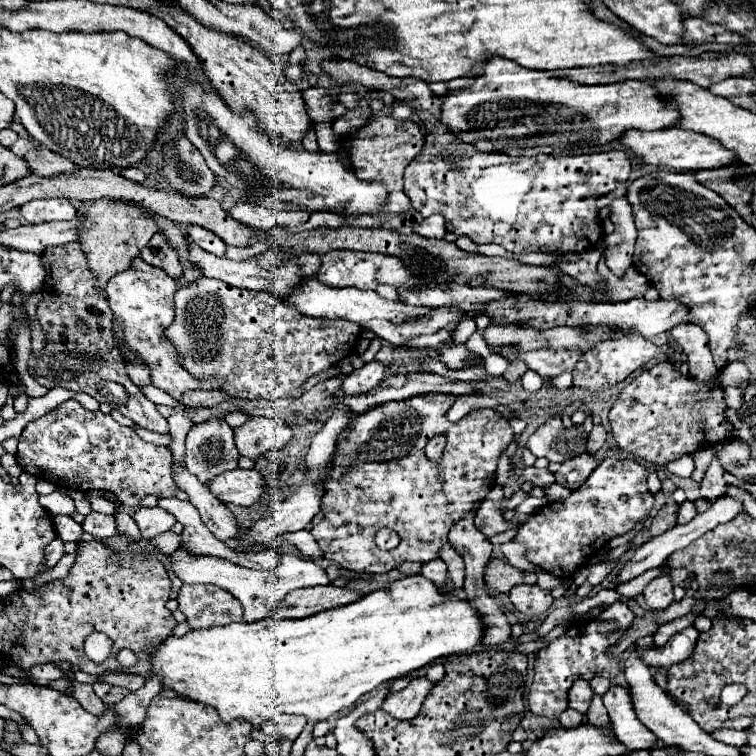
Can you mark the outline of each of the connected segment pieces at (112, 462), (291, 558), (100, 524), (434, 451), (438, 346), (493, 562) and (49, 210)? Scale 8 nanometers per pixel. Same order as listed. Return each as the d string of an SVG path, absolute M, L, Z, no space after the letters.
M76 399L64 401L54 411L34 419L24 427L18 443L16 461L22 467L22 471L32 473L38 479L46 479L60 489L112 491L124 505L138 505L140 499L146 495L172 497L176 491L176 485L170 473L172 453L168 447L158 447L142 441L132 427L124 427L116 423L110 415L104 415L102 411L86 411Z
M176 549L170 555L170 559L172 559L174 573L184 583L188 583L188 585L212 583L212 585L218 585L218 587L230 591L242 603L244 621L264 619L272 609L276 609L282 603L282 599L292 589L310 587L310 585L328 585L330 583L324 567L316 565L312 559L304 559L304 557L296 557L296 555L282 555L276 571L254 571L254 569L246 569L246 567L240 567L240 565L234 565L234 563L226 563L226 559L196 557L196 555L190 555L182 549Z
M92 511L90 515L86 515L82 529L86 533L92 533L96 539L112 537L112 535L116 535L116 519L114 519L114 515L104 515L104 513Z
M436 435L436 437L431 439L426 445L426 455L428 455L428 458L432 459L432 461L438 463L445 445L446 437L444 437L444 435Z
M312 279L310 283L304 283L302 287L296 287L288 299L292 305L302 311L302 315L310 317L328 317L328 319L348 319L358 323L360 327L366 327L374 331L378 337L390 341L396 347L408 345L416 349L432 349L440 353L440 361L444 361L450 369L460 369L464 363L474 359L476 355L468 351L466 345L454 345L450 341L452 331L458 327L462 311L450 311L448 307L440 309L428 309L428 307L410 307L404 303L394 303L388 299L382 299L376 291L358 291L352 287L346 289L336 289L336 287L326 287L318 279Z
M490 559L484 569L484 581L488 587L496 591L508 593L514 585L522 583L522 571L514 569L510 563L502 559Z
M68 199L30 201L30 203L24 203L20 207L20 213L32 225L48 223L48 221L64 221L64 219L74 219L76 217L76 209L72 207L72 203Z

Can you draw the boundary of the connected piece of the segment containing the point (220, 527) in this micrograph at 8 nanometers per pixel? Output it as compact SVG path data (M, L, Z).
M174 465L174 479L176 479L176 485L180 485L188 493L188 501L200 511L202 521L218 539L228 541L238 537L236 515L222 501L218 501L206 485L194 479L194 475L190 475L184 465L180 467Z

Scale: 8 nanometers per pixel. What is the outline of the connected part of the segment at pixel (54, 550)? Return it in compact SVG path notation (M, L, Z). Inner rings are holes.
M62 539L50 541L50 543L48 543L48 549L46 549L46 561L44 561L42 569L38 571L38 575L44 573L44 571L50 571L50 569L60 561L62 555L64 555L64 543L62 543Z

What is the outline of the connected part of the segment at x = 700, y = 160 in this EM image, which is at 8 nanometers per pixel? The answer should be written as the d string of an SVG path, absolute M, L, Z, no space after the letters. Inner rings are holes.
M670 127L670 129L658 129L658 131L626 131L626 135L622 135L618 139L624 147L628 147L642 163L646 165L658 165L662 169L668 171L698 171L698 169L716 169L716 167L724 167L730 165L732 161L736 161L736 155L728 149L724 149L716 139L702 135L702 133L694 133L694 131L684 131L678 127Z

